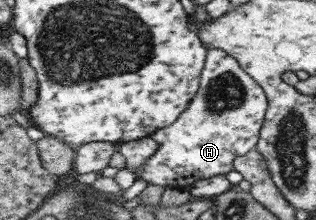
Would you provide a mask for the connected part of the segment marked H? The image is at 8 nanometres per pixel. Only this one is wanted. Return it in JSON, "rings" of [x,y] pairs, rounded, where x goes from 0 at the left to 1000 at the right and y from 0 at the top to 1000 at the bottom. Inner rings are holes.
{"rings":[[[661,218],[655,309],[639,345],[639,395],[627,432],[560,559],[481,614],[506,659],[503,682],[465,727],[437,800],[478,841],[506,836],[598,864],[630,818],[715,795],[741,768],[741,727],[753,709],[794,695],[813,668],[813,627],[826,627],[820,591],[829,591],[832,536],[842,536],[839,500],[848,500],[845,450],[816,368],[766,309],[744,259],[703,218]]]}

